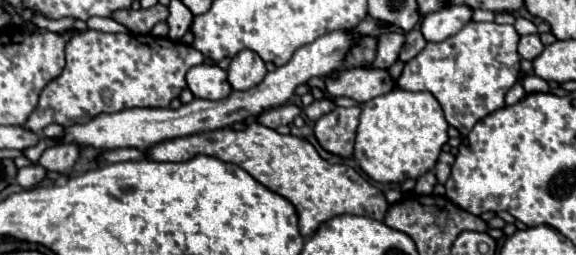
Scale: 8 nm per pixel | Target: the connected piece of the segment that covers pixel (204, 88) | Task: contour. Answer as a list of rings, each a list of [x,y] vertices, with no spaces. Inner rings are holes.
[[[200,64],[190,68],[186,82],[196,98],[222,100],[232,92],[226,70],[222,70],[218,64]]]

